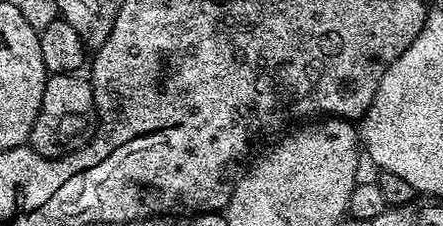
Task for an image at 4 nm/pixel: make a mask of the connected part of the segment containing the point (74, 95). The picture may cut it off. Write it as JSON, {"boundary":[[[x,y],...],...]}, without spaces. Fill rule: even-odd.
{"boundary":[[[81,74],[50,75],[44,85],[40,109],[30,130],[28,146],[46,159],[59,159],[79,151],[98,131],[98,110],[89,78]]]}

